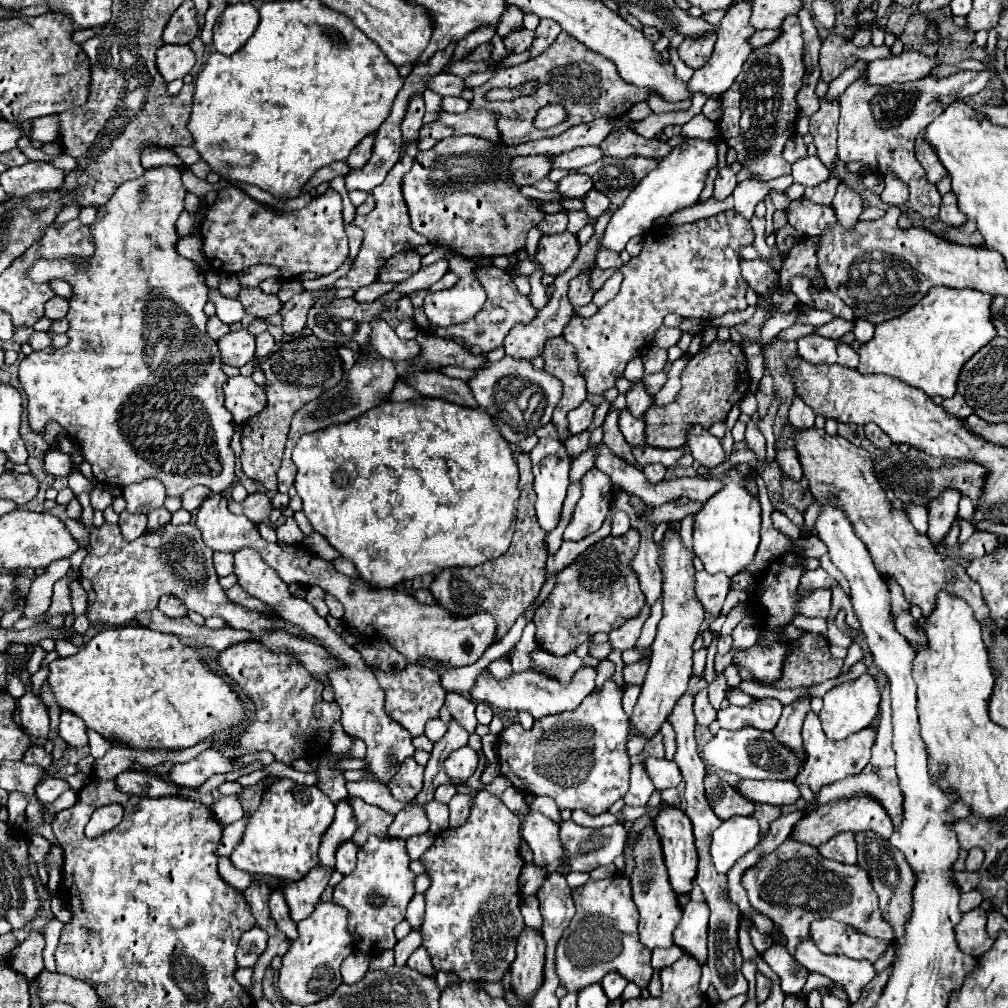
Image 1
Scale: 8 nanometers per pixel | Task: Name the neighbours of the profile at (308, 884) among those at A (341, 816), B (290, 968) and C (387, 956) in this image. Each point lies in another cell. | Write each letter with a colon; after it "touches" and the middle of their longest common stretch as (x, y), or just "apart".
A: touches (326, 865)
B: touches (311, 913)
C: apart

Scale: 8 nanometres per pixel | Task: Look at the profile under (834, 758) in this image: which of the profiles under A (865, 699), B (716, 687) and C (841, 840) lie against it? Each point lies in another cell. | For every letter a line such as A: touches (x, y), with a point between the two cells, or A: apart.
A: touches (842, 738)
B: apart
C: apart

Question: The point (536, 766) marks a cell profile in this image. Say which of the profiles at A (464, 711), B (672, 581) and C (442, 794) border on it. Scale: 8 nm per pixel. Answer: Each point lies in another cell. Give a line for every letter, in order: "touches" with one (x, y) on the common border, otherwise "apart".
A: apart
B: touches (629, 725)
C: apart

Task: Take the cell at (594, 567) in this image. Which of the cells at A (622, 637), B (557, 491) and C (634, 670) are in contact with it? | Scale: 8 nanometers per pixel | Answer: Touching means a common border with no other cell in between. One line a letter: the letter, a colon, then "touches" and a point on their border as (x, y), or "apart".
A: touches (627, 619)
B: apart
C: apart

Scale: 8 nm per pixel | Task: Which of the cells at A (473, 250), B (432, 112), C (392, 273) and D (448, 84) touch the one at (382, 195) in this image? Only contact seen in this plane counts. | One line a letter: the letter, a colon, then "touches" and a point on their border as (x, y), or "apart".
A: touches (407, 205)
B: apart
C: touches (390, 258)
D: apart

